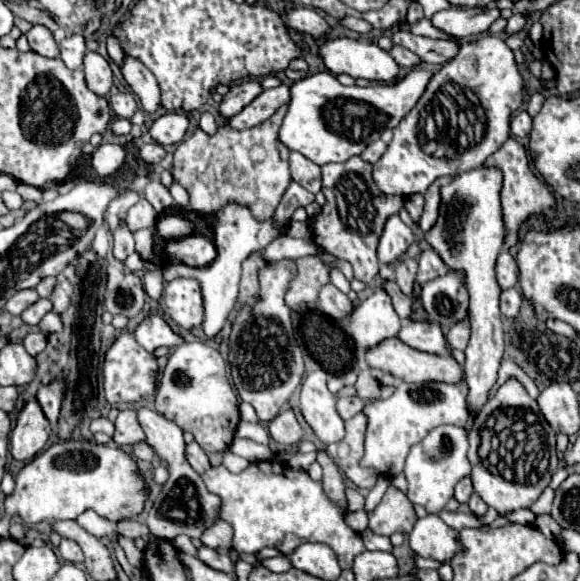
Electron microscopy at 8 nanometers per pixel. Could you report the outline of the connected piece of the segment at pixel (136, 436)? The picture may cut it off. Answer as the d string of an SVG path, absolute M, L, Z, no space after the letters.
M133 409L119 411L119 417L115 419L115 435L113 441L123 447L123 445L135 445L145 441L145 433L137 421L137 415Z

